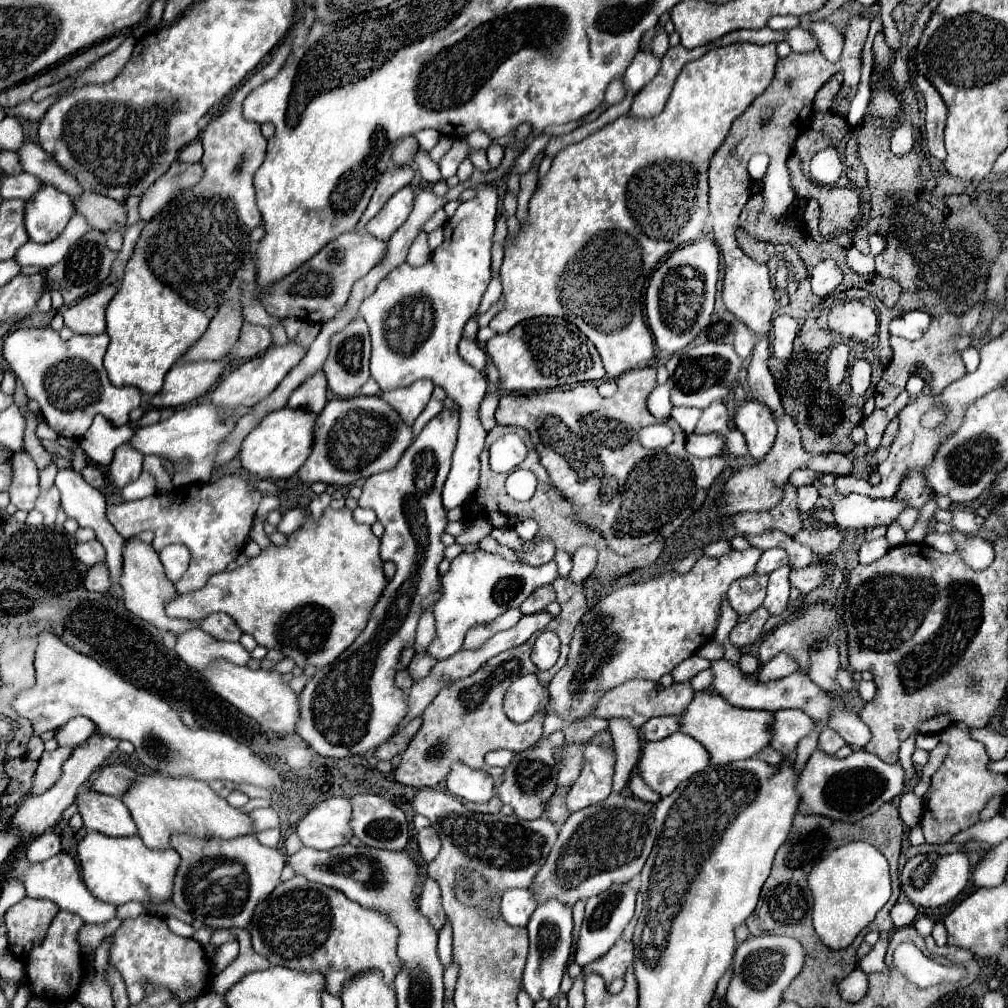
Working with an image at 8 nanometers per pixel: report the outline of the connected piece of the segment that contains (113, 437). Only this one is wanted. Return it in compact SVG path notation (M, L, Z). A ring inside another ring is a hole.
M95 416L91 428L87 430L87 434L79 440L79 446L85 450L87 458L97 464L97 466L107 466L111 464L111 456L113 452L125 444L131 434L133 434L133 426L125 424L125 426L115 426L111 420L107 420L105 416Z

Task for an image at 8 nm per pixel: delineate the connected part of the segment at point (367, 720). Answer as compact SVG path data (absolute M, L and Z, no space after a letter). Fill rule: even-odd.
M445 408L435 418L429 420L429 424L411 442L411 446L405 450L405 454L401 456L399 464L393 470L369 476L363 486L359 506L371 508L377 514L377 520L383 524L385 534L381 536L381 560L393 562L397 566L397 572L395 578L385 586L377 604L373 606L371 618L363 628L363 632L359 634L359 638L335 662L327 664L327 668L319 668L315 676L307 682L305 690L301 692L301 720L299 720L297 734L317 754L329 758L347 758L351 754L371 752L383 742L387 742L387 738L395 730L395 724L399 724L403 712L407 712L405 692L395 686L393 678L395 672L405 668L415 654L413 642L415 642L415 628L421 612L427 606L435 604L435 600L439 600L441 596L437 566L443 560L445 546L441 542L441 534L445 532L447 526L447 510L441 504L441 490L451 468L451 454L455 450L457 430L459 430L457 408Z

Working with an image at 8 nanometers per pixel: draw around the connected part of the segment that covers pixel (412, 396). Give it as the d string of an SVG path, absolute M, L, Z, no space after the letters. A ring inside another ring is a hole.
M417 380L405 388L395 388L385 392L383 400L387 400L403 416L403 420L407 420L407 424L413 424L415 418L427 406L433 386L435 384L431 380Z

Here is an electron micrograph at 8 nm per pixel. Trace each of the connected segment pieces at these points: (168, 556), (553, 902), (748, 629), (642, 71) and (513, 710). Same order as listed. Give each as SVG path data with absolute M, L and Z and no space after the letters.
M171 544L171 546L163 548L159 552L159 556L161 556L161 562L165 566L165 574L171 582L177 582L185 574L189 560L191 560L187 546L181 546L181 544Z
M549 898L547 902L543 902L535 908L535 912L529 918L527 930L529 930L529 956L527 956L527 964L525 964L523 986L533 1002L543 1000L543 998L553 1000L559 994L563 966L569 960L571 946L573 946L571 906L557 898Z
M761 606L755 614L749 616L747 622L741 622L741 624L737 624L737 626L731 630L729 642L731 642L735 648L743 648L743 646L753 644L753 642L761 636L767 618L769 618L769 612Z
M639 50L625 72L627 94L637 94L659 72L659 66L661 56L655 56L651 50Z
M535 674L517 678L505 692L503 708L509 720L523 724L535 714L549 714L549 688Z

